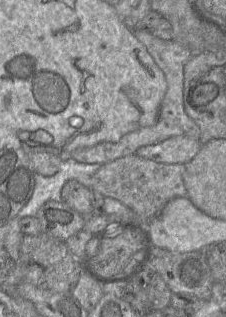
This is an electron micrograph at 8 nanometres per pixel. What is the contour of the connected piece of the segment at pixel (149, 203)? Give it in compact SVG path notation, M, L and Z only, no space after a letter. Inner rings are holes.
M128 155L112 162L102 164L92 177L92 191L104 197L111 197L130 208L141 223L155 218L174 198L187 196L183 181L185 164L165 164Z

